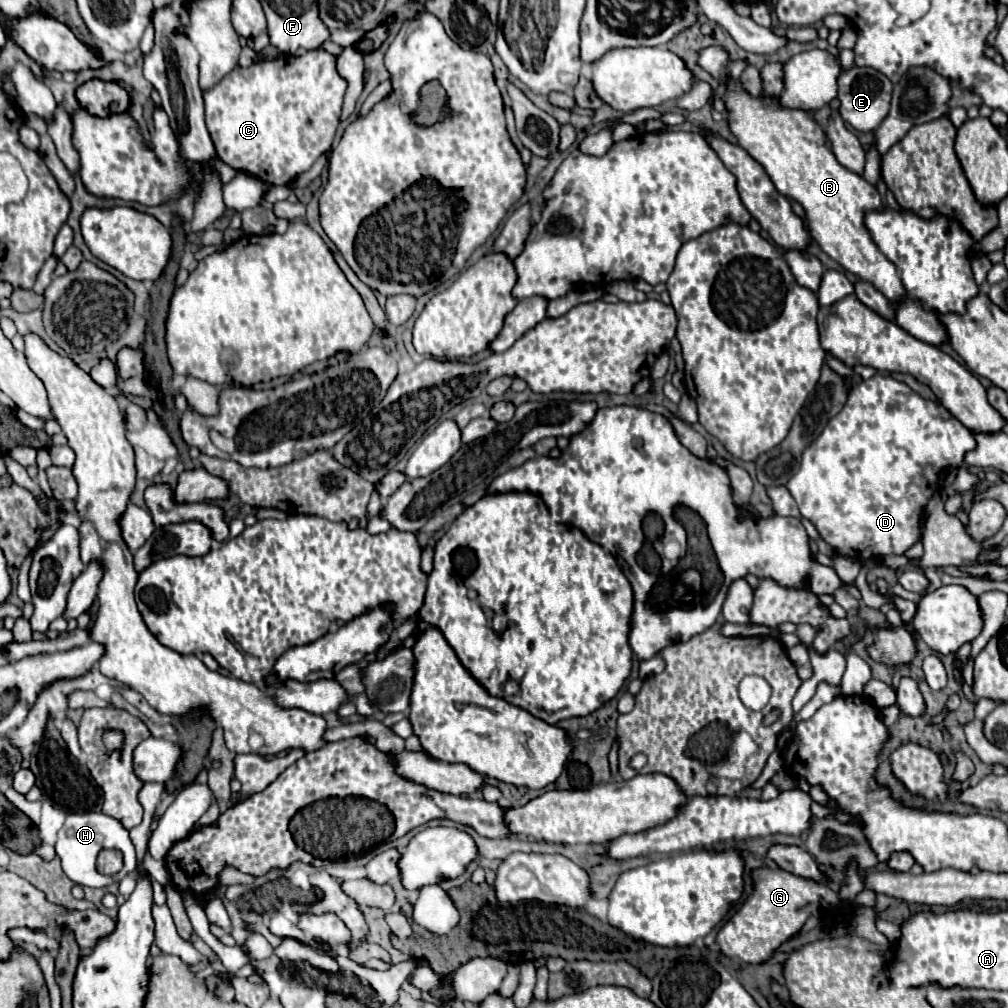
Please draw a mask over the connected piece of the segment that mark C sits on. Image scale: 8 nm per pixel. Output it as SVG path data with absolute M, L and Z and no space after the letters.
M310 50L304 56L278 56L274 60L256 60L250 68L236 66L212 90L204 92L206 126L218 150L218 156L234 170L248 172L262 182L290 184L298 174L310 170L324 150L330 150L340 122L346 80L336 70L336 56L326 50Z

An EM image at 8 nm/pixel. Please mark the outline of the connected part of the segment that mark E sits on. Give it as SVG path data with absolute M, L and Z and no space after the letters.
M852 66L838 76L840 116L844 122L852 124L852 128L860 132L874 132L880 126L880 122L886 118L890 110L890 98L892 98L892 82L878 70Z

